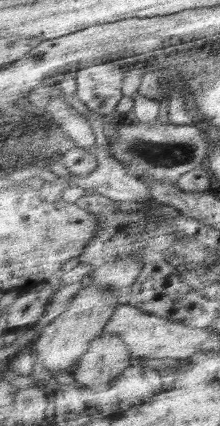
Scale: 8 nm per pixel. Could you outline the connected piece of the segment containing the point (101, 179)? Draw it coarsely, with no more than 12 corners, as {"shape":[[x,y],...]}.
{"shape":[[80,99],[97,140],[99,168],[74,173],[67,185],[93,188],[115,201],[154,199],[148,183],[114,157],[103,115]]}

